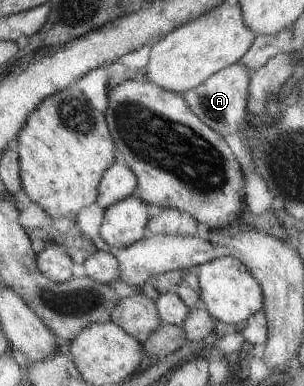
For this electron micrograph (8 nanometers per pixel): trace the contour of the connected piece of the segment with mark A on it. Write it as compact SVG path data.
M235 62L215 74L212 74L199 86L191 90L185 90L181 98L189 110L220 137L228 134L236 134L238 128L243 128L247 121L246 106L248 106L248 84L250 82L250 70L240 62Z

